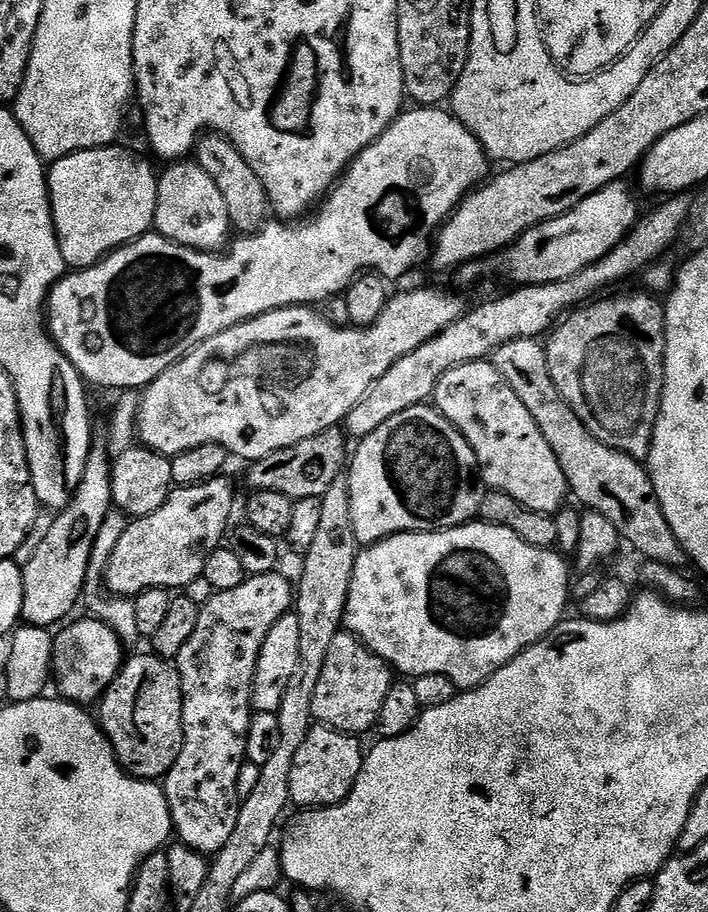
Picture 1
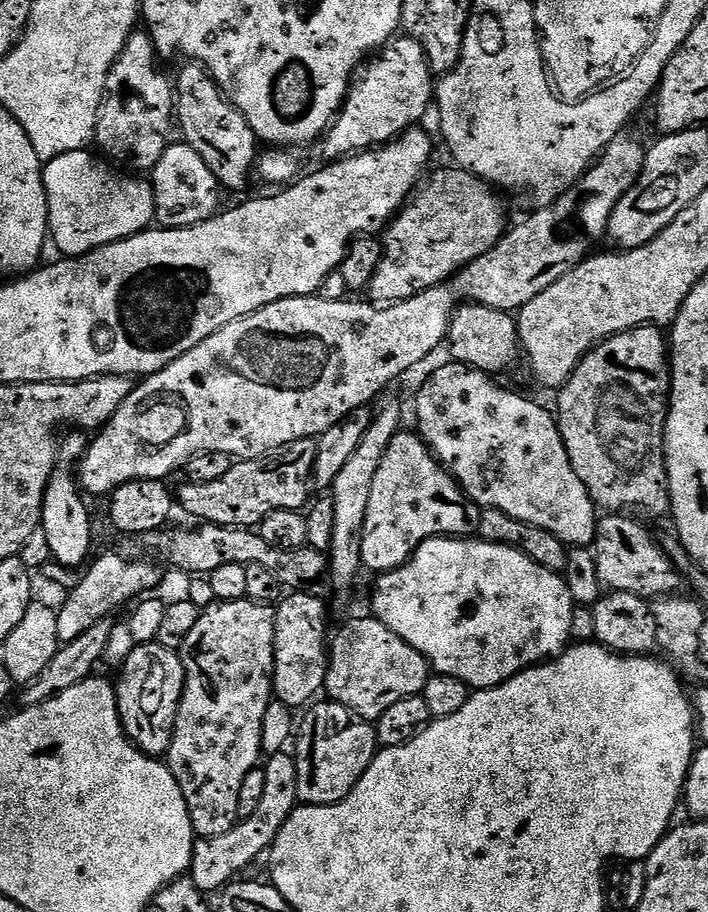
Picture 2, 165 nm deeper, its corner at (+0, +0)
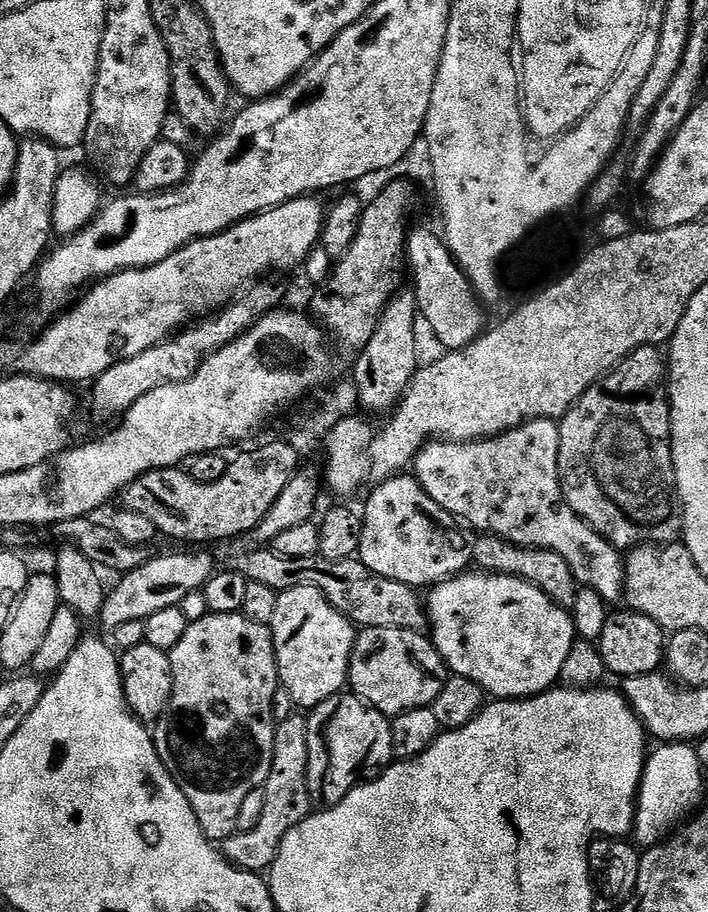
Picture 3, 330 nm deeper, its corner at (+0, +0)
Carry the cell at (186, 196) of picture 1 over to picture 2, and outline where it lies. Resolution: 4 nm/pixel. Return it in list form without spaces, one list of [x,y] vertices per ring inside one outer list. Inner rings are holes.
[[[183,142],[169,143],[162,158],[158,158],[150,173],[150,191],[156,207],[155,223],[162,228],[185,228],[198,222],[206,222],[217,215],[221,207],[221,189],[216,183],[214,174],[206,162],[202,162],[202,154],[197,154],[189,144]]]

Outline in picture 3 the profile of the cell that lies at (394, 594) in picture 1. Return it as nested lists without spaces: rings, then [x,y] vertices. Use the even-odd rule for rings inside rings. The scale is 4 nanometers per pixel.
[[[465,570],[428,594],[430,639],[451,675],[478,682],[483,692],[498,700],[537,696],[559,681],[566,654],[578,638],[576,627],[571,611],[546,598],[538,586],[496,572]]]

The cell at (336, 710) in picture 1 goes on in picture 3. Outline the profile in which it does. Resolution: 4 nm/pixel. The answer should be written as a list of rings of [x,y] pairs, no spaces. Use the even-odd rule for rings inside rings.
[[[366,628],[354,642],[348,684],[358,699],[391,718],[406,710],[429,707],[442,694],[449,675],[448,665],[424,632]]]

